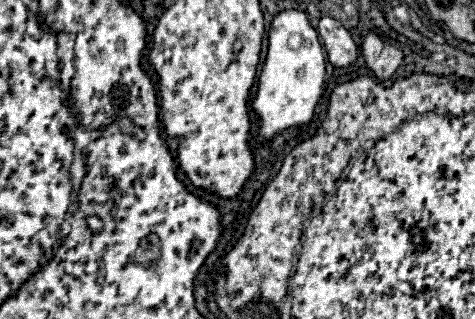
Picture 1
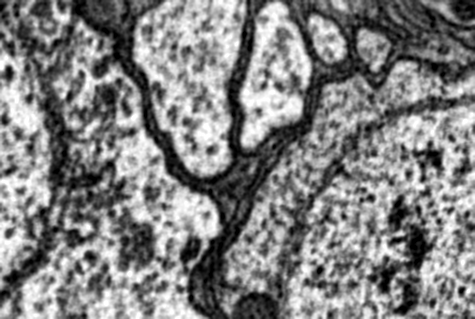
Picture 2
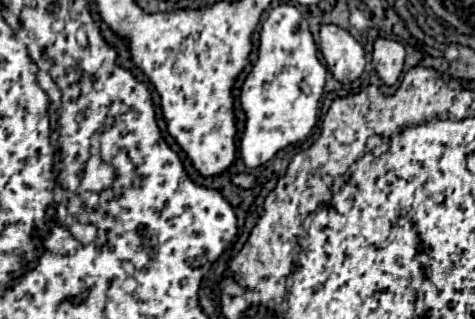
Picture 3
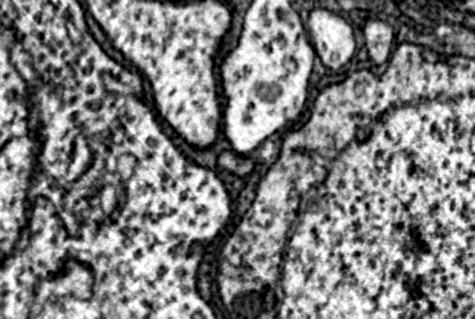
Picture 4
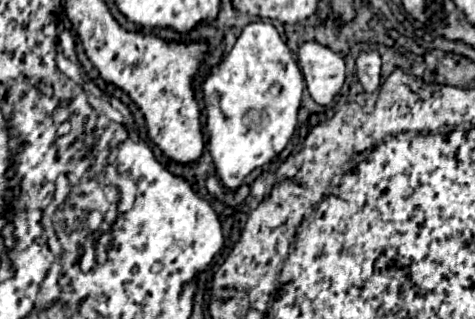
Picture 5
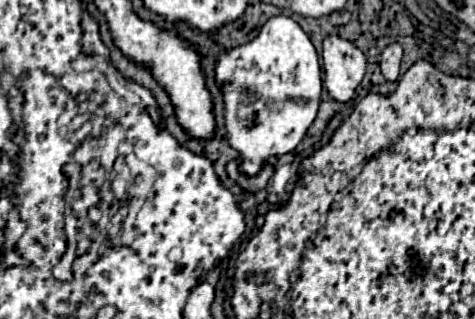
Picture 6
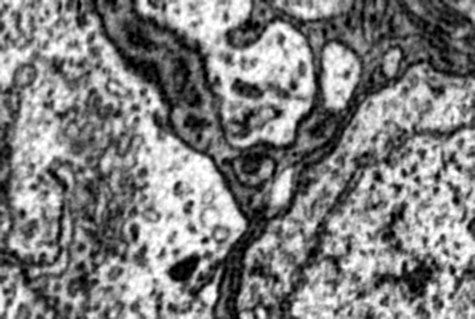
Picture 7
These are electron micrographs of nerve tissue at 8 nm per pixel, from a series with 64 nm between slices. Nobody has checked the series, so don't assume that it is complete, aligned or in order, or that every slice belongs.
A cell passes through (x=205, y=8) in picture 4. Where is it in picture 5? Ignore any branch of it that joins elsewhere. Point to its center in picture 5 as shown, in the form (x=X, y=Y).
(x=158, y=76)

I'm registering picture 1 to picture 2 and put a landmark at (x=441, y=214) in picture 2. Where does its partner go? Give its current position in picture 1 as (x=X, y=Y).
(x=448, y=226)

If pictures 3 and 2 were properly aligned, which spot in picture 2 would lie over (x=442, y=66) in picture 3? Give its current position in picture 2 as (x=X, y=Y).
(x=430, y=54)

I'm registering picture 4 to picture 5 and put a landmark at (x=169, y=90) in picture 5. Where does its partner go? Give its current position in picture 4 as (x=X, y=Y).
(x=180, y=61)

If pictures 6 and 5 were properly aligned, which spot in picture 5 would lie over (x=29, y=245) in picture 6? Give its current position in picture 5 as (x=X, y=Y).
(x=11, y=260)

